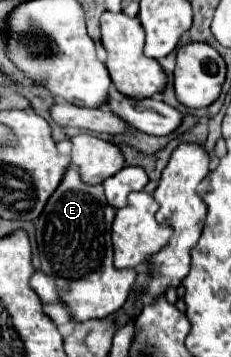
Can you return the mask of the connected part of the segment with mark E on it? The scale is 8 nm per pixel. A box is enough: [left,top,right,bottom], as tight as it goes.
[36,165,136,321]

